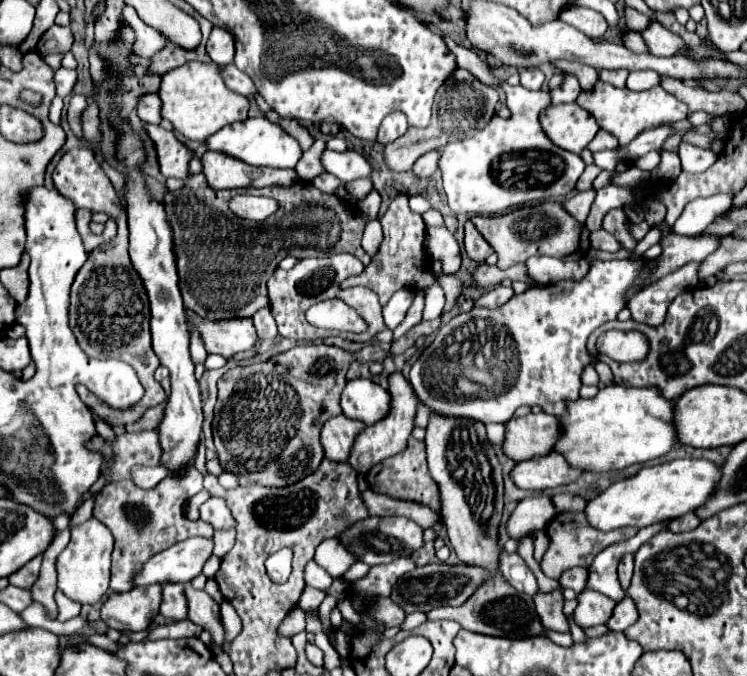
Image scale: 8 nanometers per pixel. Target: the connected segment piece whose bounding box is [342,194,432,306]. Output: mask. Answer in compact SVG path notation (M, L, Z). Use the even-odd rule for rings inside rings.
M398 194L388 206L386 214L380 218L380 224L384 228L384 240L380 244L380 250L372 256L370 264L364 268L362 274L344 280L342 288L366 286L372 292L376 292L380 304L384 306L390 300L390 296L400 288L424 292L432 284L432 268L424 252L424 222L420 214L410 210L408 196Z

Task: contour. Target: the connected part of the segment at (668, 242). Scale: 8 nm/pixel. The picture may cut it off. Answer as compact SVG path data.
M670 234L670 236L664 236L660 240L660 244L662 244L662 254L660 254L660 258L654 260L656 270L650 270L650 278L648 278L648 272L640 278L640 282L644 286L648 286L650 282L656 282L658 278L666 276L668 272L678 270L686 262L702 262L719 246L718 237L712 235L688 238L688 236L672 236Z

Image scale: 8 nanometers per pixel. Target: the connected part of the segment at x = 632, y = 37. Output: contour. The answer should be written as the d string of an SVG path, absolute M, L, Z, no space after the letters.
M631 31L623 38L623 44L628 46L630 50L640 54L642 52L649 52L644 40L642 39L640 33L636 31Z

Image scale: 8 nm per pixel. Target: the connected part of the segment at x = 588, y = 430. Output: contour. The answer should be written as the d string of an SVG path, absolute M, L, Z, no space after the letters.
M610 384L602 388L594 398L576 402L568 402L568 410L560 416L560 436L552 446L552 452L558 452L566 458L566 462L580 472L610 472L622 470L638 462L648 462L658 456L670 452L676 446L676 432L672 426L672 402L662 398L656 388L624 388L618 384Z

